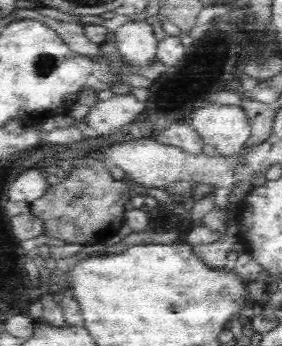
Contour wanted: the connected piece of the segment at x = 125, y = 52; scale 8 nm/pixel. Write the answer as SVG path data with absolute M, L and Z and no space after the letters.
M150 21L126 22L116 29L115 42L126 64L137 70L150 68L157 62L158 41Z

